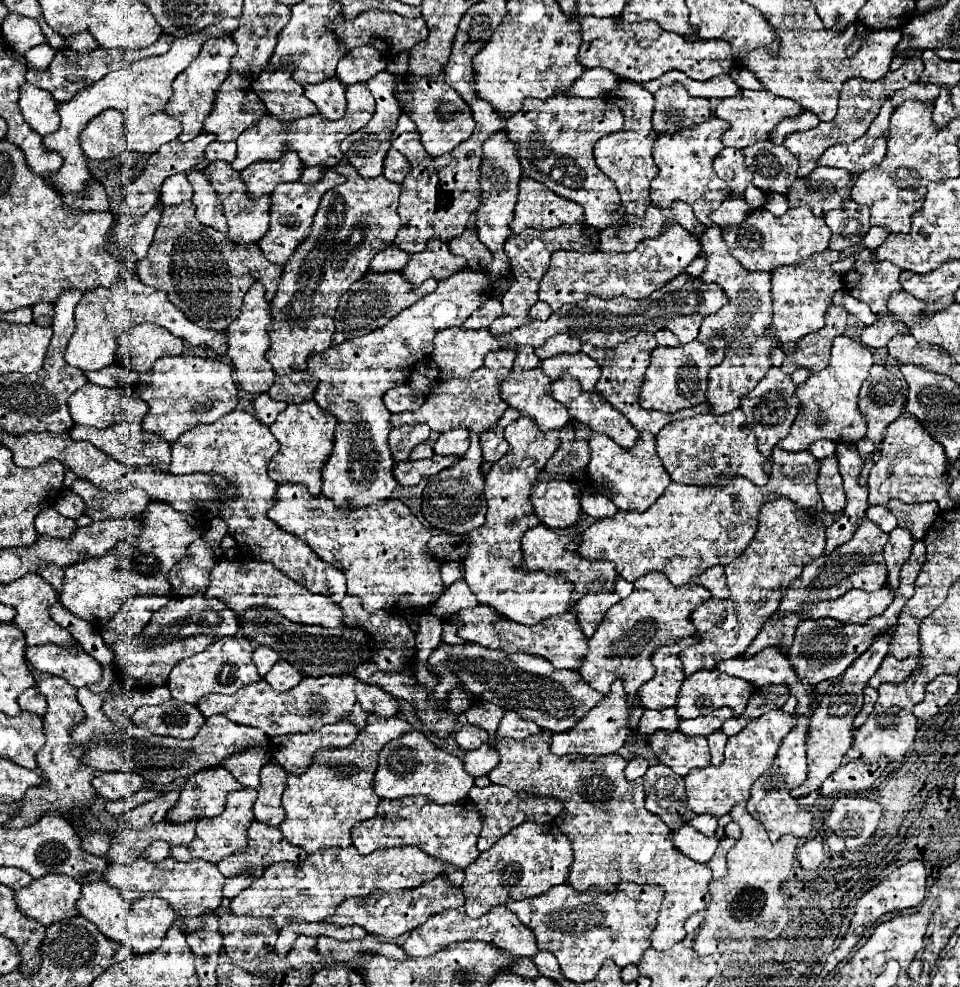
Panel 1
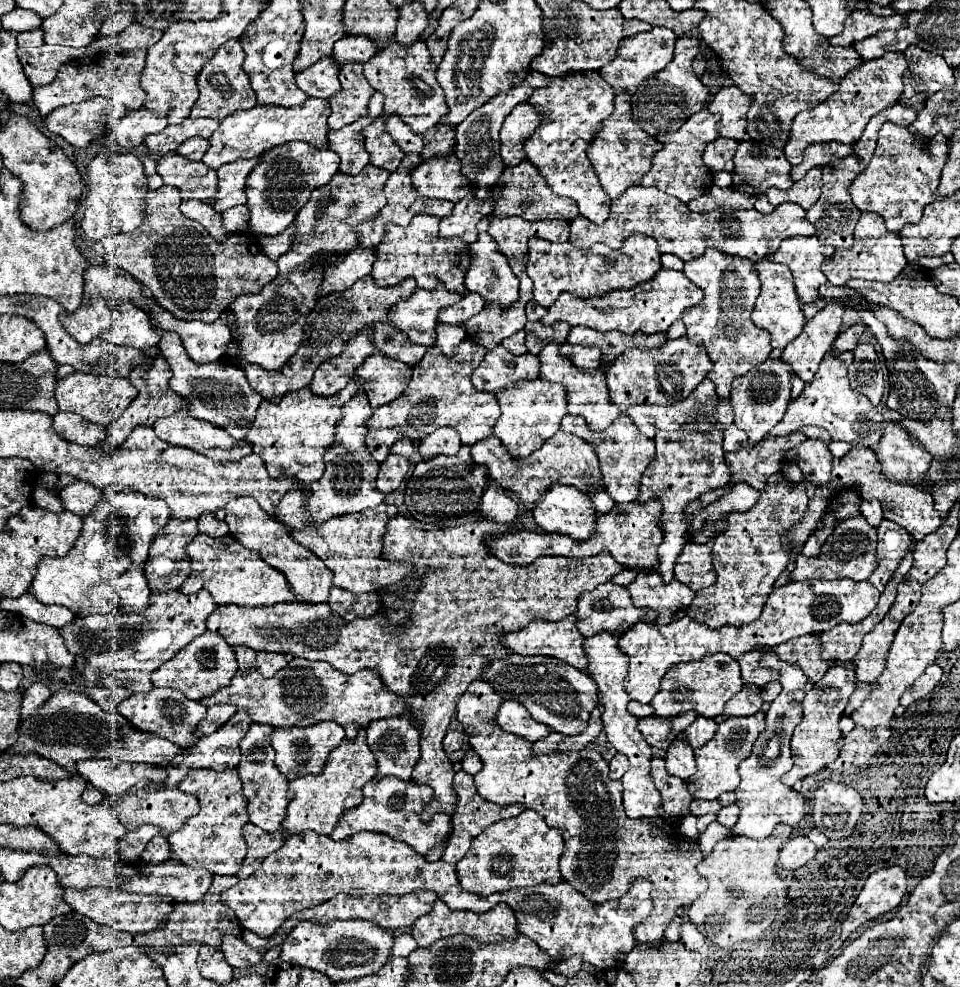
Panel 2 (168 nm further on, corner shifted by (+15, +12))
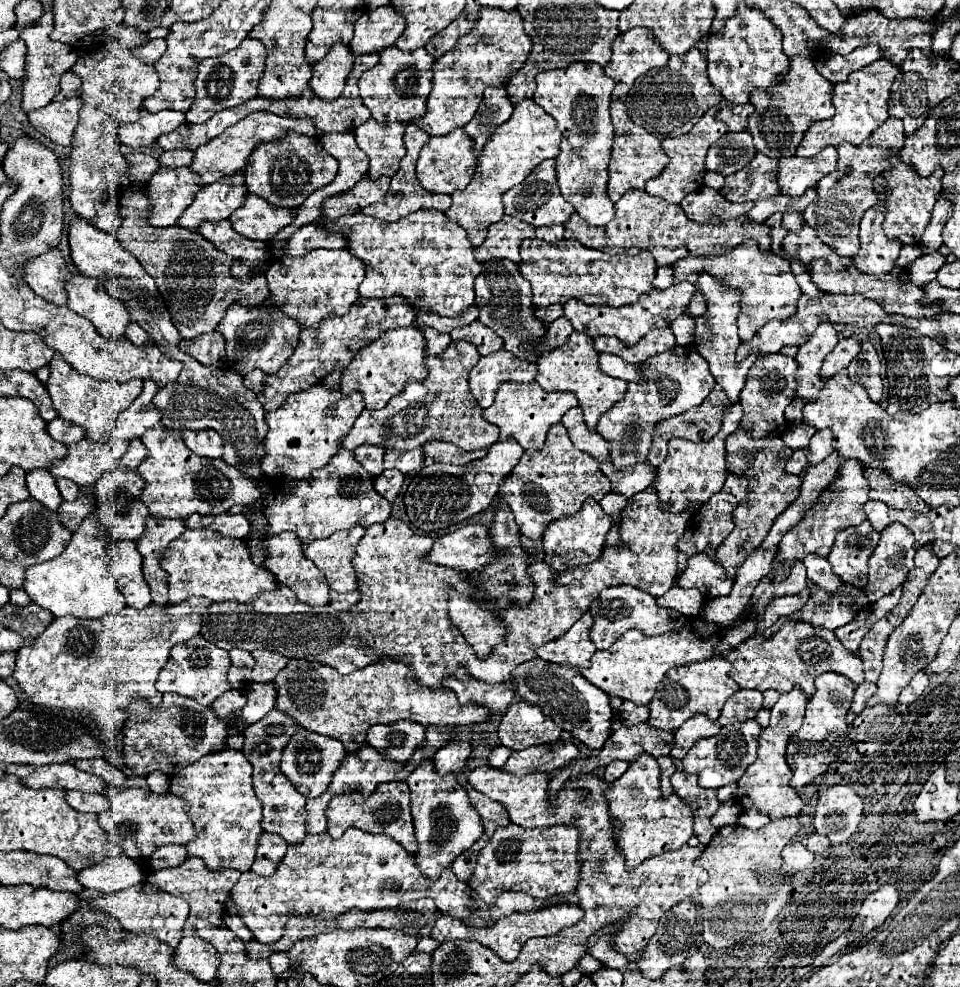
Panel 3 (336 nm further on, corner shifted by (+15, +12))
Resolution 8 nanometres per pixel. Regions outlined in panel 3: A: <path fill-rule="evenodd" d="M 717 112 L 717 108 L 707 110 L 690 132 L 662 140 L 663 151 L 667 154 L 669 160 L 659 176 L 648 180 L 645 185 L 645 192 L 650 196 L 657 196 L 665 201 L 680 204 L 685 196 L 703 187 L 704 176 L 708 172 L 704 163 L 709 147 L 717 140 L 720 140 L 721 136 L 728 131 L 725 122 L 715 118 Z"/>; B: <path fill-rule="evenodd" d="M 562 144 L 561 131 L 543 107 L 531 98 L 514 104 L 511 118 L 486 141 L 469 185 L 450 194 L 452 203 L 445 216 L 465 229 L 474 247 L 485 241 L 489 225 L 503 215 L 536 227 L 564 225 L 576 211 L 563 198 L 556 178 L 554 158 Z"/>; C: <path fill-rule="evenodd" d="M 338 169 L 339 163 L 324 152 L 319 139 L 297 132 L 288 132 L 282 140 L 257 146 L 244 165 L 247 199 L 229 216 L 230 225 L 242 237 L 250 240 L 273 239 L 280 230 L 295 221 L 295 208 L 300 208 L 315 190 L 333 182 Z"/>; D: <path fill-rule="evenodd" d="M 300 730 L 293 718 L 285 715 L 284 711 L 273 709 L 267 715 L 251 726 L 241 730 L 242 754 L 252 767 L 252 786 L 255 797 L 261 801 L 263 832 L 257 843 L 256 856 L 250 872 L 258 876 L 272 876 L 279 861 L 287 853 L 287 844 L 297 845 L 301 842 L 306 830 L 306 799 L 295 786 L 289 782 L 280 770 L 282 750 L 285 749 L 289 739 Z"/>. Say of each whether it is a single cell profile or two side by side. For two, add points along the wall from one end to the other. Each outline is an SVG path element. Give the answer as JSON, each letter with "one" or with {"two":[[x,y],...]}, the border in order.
{"A":"one","B":{"two":[[553,159],[543,159],[522,181],[510,187],[501,196],[504,214]]},"C":{"two":[[248,193],[255,193],[275,206],[294,208]]},"D":{"two":[[263,831],[278,834],[287,843]]}}

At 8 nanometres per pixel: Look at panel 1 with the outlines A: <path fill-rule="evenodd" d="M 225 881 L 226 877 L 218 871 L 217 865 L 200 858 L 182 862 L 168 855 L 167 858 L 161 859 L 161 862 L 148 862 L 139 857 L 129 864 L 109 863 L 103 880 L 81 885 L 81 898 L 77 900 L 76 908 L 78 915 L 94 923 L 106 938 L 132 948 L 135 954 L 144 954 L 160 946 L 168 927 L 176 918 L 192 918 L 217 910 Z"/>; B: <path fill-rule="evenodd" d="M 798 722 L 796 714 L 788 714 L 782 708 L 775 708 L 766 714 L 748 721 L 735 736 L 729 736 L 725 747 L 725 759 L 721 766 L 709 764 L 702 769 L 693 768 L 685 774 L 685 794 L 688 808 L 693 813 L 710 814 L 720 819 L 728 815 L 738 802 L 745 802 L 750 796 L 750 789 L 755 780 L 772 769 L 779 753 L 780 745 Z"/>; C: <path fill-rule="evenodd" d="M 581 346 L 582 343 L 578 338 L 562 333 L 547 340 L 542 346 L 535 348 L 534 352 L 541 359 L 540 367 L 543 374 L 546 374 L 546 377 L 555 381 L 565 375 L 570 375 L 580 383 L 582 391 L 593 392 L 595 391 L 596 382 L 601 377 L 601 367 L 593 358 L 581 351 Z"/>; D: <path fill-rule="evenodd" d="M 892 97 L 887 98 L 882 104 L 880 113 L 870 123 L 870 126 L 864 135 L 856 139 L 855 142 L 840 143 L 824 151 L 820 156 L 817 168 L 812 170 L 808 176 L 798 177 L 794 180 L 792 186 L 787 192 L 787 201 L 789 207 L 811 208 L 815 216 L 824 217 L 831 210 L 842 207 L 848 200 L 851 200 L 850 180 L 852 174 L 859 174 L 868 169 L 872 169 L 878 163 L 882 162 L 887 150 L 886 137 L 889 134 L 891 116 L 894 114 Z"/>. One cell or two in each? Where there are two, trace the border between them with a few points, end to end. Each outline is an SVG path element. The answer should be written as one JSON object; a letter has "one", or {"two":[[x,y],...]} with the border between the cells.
{"A":{"two":[[102,880],[116,887],[128,902],[146,895],[157,896],[170,906],[177,917]]},"B":"one","C":{"two":[[580,351],[556,353],[541,360]]},"D":{"two":[[817,166],[840,167],[846,169],[851,174]]}}

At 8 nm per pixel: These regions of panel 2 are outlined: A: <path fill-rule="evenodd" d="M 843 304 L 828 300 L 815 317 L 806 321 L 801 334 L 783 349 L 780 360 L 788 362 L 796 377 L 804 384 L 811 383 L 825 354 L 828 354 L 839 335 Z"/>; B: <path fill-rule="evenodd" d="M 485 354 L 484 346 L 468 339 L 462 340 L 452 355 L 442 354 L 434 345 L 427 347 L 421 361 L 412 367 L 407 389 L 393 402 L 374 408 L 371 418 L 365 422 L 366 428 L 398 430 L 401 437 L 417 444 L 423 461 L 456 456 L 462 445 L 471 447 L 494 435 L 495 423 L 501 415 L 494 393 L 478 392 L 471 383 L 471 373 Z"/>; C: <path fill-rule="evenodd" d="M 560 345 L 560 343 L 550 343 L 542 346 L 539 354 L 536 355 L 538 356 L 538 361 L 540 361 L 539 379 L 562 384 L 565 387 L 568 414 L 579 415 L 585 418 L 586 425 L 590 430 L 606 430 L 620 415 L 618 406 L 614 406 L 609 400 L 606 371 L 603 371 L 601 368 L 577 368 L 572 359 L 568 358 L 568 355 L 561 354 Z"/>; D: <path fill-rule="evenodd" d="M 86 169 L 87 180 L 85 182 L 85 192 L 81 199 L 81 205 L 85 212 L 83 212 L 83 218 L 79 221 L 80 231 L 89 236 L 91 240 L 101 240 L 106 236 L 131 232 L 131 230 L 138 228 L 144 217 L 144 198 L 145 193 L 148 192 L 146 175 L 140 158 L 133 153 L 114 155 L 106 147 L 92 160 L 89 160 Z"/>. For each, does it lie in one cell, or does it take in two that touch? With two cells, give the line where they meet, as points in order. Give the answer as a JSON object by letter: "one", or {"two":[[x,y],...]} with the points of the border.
{"A":"one","B":{"two":[[416,443],[435,429],[447,426],[456,431],[457,437],[462,444]]},"C":"one","D":"one"}

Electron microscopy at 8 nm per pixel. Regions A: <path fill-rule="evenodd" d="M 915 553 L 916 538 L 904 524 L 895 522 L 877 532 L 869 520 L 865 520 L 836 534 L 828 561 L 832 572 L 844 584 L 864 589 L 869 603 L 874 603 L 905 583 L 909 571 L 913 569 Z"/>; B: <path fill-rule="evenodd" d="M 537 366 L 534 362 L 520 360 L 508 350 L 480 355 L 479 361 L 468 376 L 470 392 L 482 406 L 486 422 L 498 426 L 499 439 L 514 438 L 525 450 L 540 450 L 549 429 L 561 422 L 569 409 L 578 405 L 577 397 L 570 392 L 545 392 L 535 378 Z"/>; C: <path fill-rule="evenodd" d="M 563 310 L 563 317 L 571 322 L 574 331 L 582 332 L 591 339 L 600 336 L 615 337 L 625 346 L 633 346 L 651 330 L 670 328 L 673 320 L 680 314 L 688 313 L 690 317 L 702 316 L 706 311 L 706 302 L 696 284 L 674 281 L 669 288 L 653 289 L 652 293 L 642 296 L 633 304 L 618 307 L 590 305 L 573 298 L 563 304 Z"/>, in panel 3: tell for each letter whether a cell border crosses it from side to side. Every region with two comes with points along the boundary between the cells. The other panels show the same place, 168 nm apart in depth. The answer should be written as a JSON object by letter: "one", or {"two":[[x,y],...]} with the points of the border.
{"A":{"two":[[880,532],[876,546],[867,560],[867,580],[864,589]]},"B":{"two":[[534,381],[521,382],[511,380],[502,382],[496,388],[493,400],[484,409]]},"C":{"two":[[697,288],[686,306],[688,312]]}}

